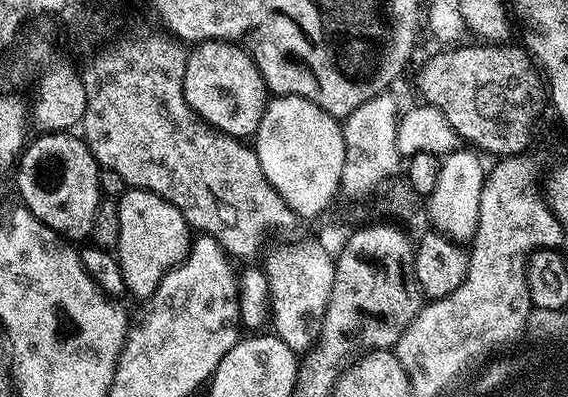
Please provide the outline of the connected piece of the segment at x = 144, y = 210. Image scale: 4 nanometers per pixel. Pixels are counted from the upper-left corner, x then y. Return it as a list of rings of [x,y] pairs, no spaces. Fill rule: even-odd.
[[[131,187],[116,201],[120,209],[120,241],[116,248],[120,273],[124,277],[124,285],[129,294],[134,294],[139,301],[150,299],[156,293],[160,281],[174,267],[178,267],[190,254],[190,244],[192,242],[192,228],[186,222],[184,213],[176,209],[164,197],[160,197],[151,191],[145,191],[139,187]]]

